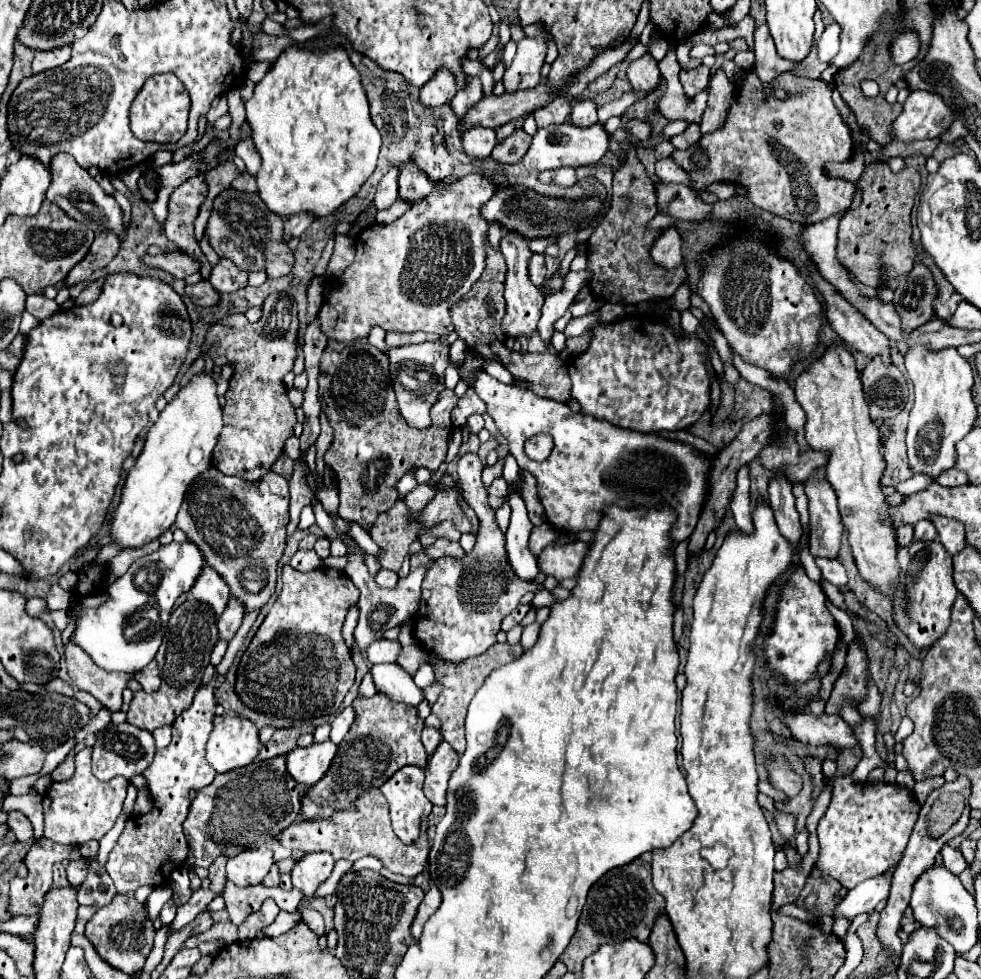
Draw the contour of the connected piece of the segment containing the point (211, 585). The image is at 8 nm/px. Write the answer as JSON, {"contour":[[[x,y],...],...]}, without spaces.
{"contour":[[[204,568],[200,580],[196,580],[190,592],[194,594],[196,600],[204,600],[214,610],[216,618],[220,618],[220,612],[226,610],[230,600],[228,584],[222,580],[222,576],[214,568]]]}

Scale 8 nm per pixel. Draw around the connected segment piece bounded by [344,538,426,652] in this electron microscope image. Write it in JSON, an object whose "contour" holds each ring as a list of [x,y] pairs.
{"contour":[[[350,538],[344,542],[348,546],[348,568],[346,568],[346,574],[350,576],[350,580],[356,584],[356,588],[360,590],[360,598],[358,598],[358,606],[360,606],[360,620],[358,620],[358,626],[354,630],[354,638],[356,638],[356,644],[362,652],[366,652],[368,644],[384,638],[384,632],[394,628],[394,626],[400,626],[404,624],[406,620],[410,620],[416,612],[418,612],[418,606],[420,606],[420,586],[422,586],[422,580],[424,580],[424,574],[426,570],[424,568],[416,568],[412,570],[406,578],[402,578],[398,582],[398,586],[394,590],[380,590],[366,564],[364,564],[364,556],[362,552],[356,552],[350,548]]]}

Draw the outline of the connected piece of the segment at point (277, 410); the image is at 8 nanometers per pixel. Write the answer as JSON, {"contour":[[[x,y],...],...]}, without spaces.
{"contour":[[[270,294],[262,304],[262,318],[256,324],[250,324],[243,314],[232,314],[218,320],[202,346],[202,352],[210,354],[216,366],[224,366],[234,362],[234,374],[230,378],[230,388],[226,392],[226,406],[224,406],[224,430],[216,444],[214,462],[216,468],[226,476],[240,476],[244,480],[258,480],[262,478],[270,466],[280,456],[286,438],[294,432],[296,414],[287,396],[287,388],[283,377],[292,370],[296,358],[298,344],[298,312],[296,300],[288,294]]]}

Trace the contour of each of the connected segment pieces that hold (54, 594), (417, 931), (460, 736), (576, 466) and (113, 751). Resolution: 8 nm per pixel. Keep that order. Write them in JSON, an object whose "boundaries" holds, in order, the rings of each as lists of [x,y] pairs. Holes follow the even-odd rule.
{"boundaries":[[[[58,584],[50,588],[50,598],[48,598],[48,608],[50,610],[70,610],[72,606],[72,594],[62,590]]],[[[432,886],[432,888],[426,892],[426,898],[424,898],[424,902],[420,904],[418,914],[416,914],[416,920],[414,920],[414,924],[412,924],[412,936],[414,936],[414,940],[418,940],[418,938],[422,936],[424,922],[438,910],[440,902],[442,902],[442,894],[440,894],[440,890],[438,890],[436,886]]],[[[496,642],[494,646],[490,646],[484,656],[476,656],[476,658],[468,658],[460,664],[450,664],[446,662],[444,666],[434,666],[434,674],[436,674],[436,680],[444,686],[440,698],[434,702],[432,706],[432,714],[440,720],[440,732],[442,732],[442,738],[458,752],[462,754],[464,752],[464,716],[466,716],[466,708],[470,704],[470,700],[474,698],[474,694],[478,692],[478,688],[484,684],[484,680],[488,678],[488,674],[496,668],[502,668],[506,664],[510,664],[512,660],[516,660],[524,650],[520,648],[520,644],[500,644]]],[[[484,370],[474,372],[472,388],[484,400],[486,412],[508,442],[520,470],[536,476],[540,502],[554,528],[568,528],[572,532],[594,530],[608,504],[654,506],[668,502],[678,512],[672,538],[682,542],[692,534],[700,508],[706,502],[708,468],[712,464],[690,444],[618,428],[582,412],[574,414],[562,402],[544,400],[530,390],[506,386]],[[536,434],[550,434],[554,438],[554,450],[544,462],[530,460],[524,452],[524,442]]],[[[128,722],[108,724],[96,736],[98,736],[98,740],[96,740],[94,752],[92,752],[92,772],[100,780],[112,780],[116,776],[124,776],[130,780],[134,776],[140,776],[154,760],[154,754],[156,754],[154,736]]]]}

